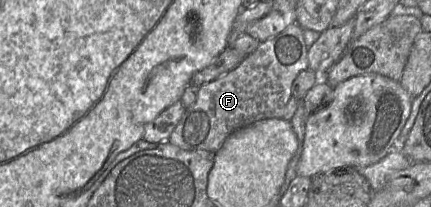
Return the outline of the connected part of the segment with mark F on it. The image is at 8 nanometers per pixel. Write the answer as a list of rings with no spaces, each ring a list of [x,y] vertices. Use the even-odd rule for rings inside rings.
[[[293,23],[279,34],[260,42],[253,52],[244,56],[236,68],[202,84],[196,101],[185,109],[169,142],[185,150],[216,153],[236,130],[259,120],[282,118],[292,97],[292,83],[306,69],[308,48],[304,41],[303,28]]]

